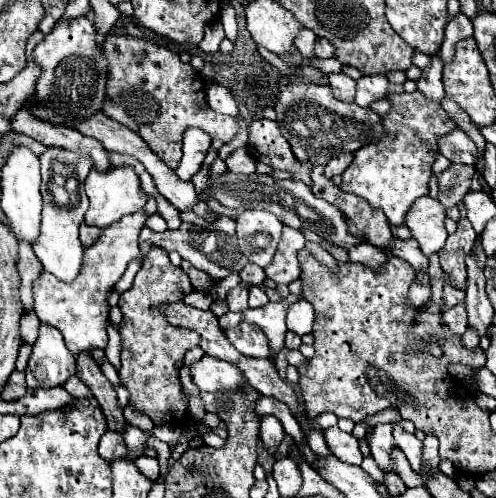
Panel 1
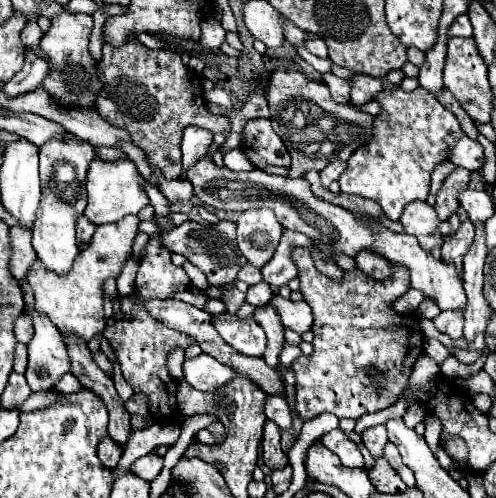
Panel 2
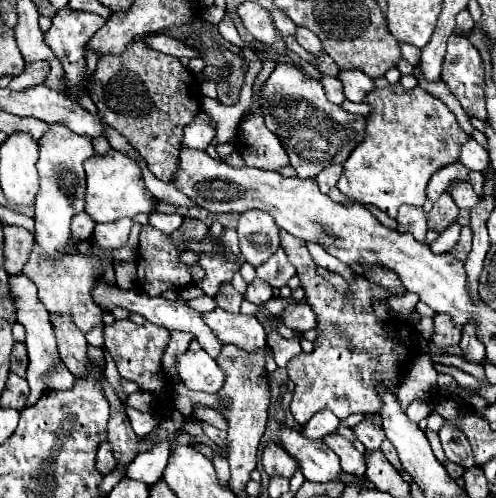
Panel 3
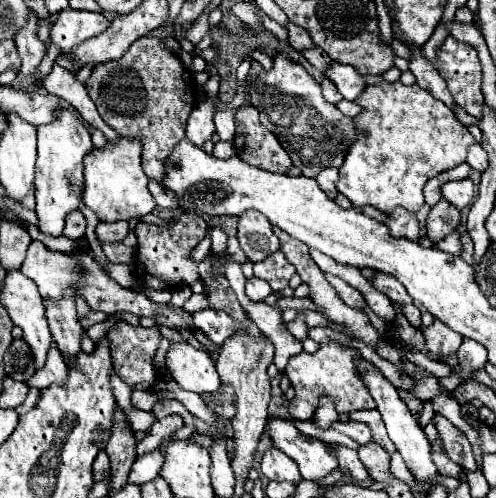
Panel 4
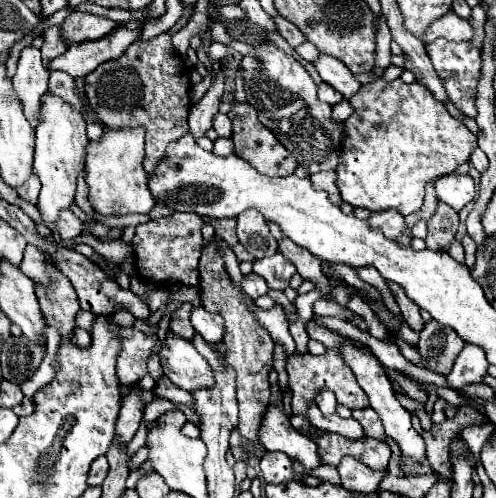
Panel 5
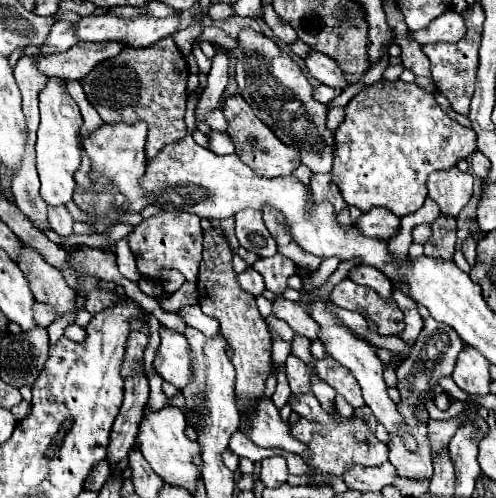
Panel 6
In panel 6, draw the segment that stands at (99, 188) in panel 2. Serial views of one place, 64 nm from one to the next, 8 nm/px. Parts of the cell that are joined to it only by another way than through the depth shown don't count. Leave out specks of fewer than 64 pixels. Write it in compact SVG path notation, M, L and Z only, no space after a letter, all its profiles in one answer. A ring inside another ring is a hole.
M144 122L102 124L90 136L84 136L84 150L88 152L88 156L92 160L94 176L106 176L108 180L112 180L112 184L130 200L128 212L140 212L146 206L144 190L138 184L138 180L146 172L146 154L144 154L146 132L148 132L148 126Z

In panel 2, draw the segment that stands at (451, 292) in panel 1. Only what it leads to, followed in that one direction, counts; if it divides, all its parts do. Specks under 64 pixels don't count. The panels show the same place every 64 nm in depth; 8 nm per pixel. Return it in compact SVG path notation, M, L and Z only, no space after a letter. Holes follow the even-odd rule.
M204 156L186 172L186 180L194 188L194 196L204 204L216 210L252 210L252 208L270 208L274 210L282 228L292 232L302 232L312 240L328 244L336 254L356 258L360 250L368 250L384 256L388 262L404 266L410 272L410 288L422 290L424 298L432 300L440 310L460 310L464 312L466 296L462 288L462 278L458 276L454 264L434 258L430 252L424 252L414 236L396 234L386 226L378 224L370 216L358 218L354 212L334 206L318 198L306 178L282 178L266 174L264 170L252 168L250 172L232 172L226 166L216 166L212 158Z

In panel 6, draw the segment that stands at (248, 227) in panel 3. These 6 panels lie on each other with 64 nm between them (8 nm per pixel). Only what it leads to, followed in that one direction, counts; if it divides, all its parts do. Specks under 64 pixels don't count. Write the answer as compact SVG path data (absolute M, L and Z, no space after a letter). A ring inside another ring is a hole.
M242 210L236 216L236 238L242 248L258 254L258 256L274 256L276 254L276 240L270 236L268 228L264 226L260 210Z

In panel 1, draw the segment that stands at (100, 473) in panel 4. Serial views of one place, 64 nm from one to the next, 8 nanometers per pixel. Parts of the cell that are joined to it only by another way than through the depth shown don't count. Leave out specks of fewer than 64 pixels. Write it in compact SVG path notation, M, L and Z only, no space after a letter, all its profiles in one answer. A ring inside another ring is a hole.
M106 432L102 438L100 438L100 446L98 446L98 454L112 462L112 460L118 460L118 456L126 456L126 444L124 444L124 438L120 432Z

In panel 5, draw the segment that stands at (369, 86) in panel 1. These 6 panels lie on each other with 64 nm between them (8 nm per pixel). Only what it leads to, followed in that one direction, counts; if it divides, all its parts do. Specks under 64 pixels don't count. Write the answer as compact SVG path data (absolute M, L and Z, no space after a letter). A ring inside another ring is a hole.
M320 54L312 64L314 64L314 70L320 74L322 82L336 88L344 98L352 98L358 92L360 82L354 78L354 74L340 60Z

